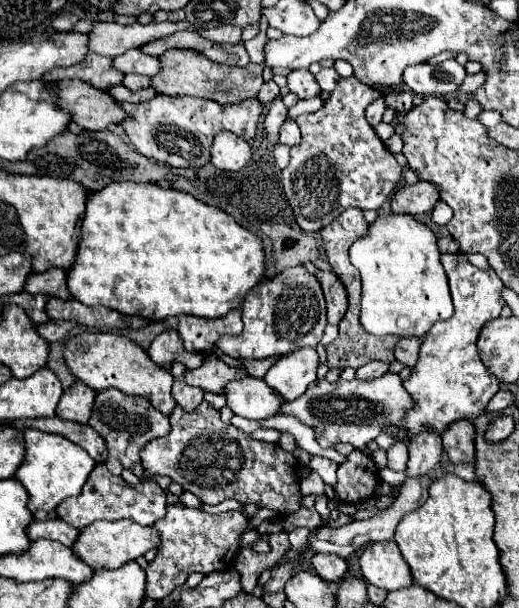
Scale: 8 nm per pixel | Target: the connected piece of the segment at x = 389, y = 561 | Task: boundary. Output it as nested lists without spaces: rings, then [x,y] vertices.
[[[392,540],[368,544],[358,562],[364,580],[378,588],[392,592],[412,584],[408,564],[404,564],[404,558]]]

